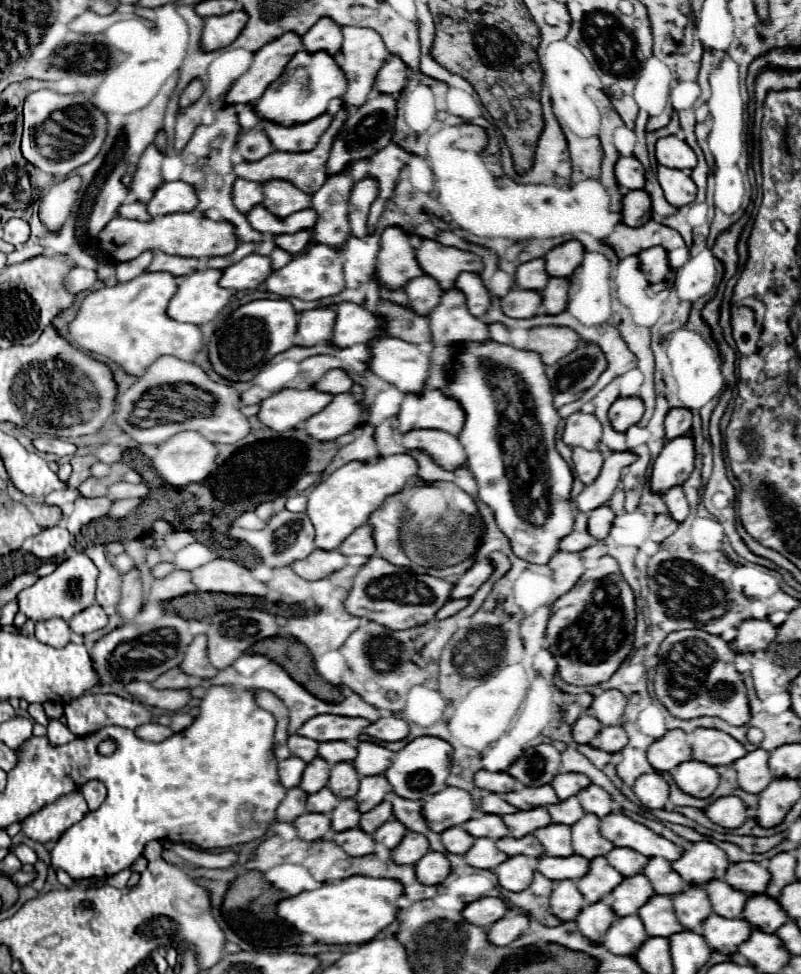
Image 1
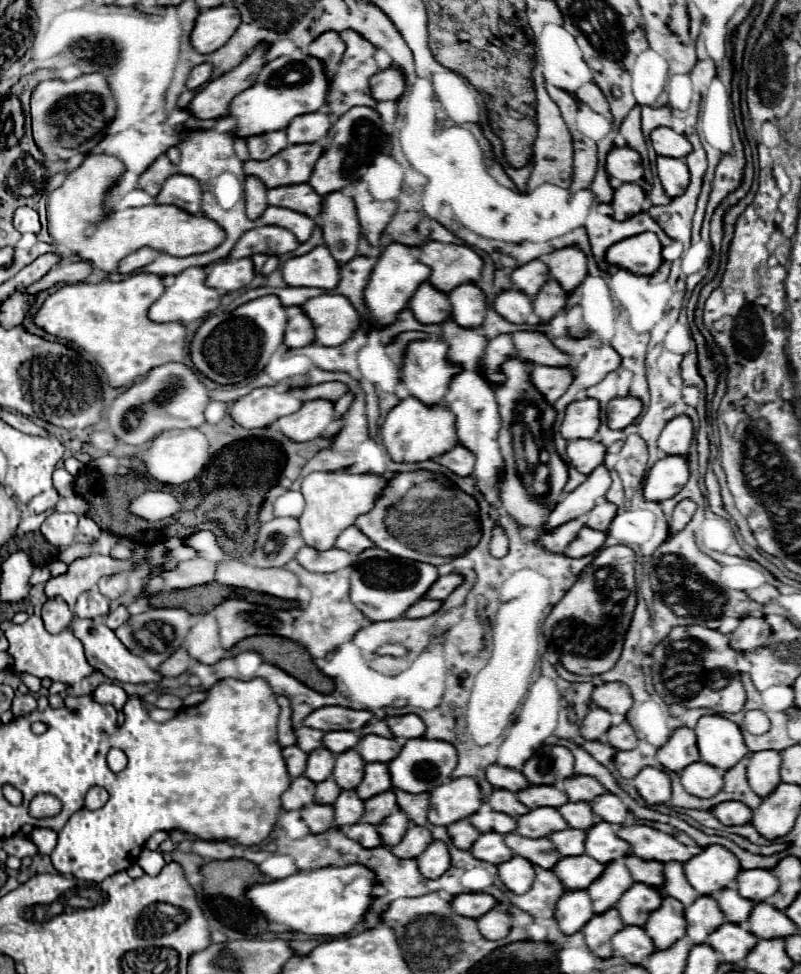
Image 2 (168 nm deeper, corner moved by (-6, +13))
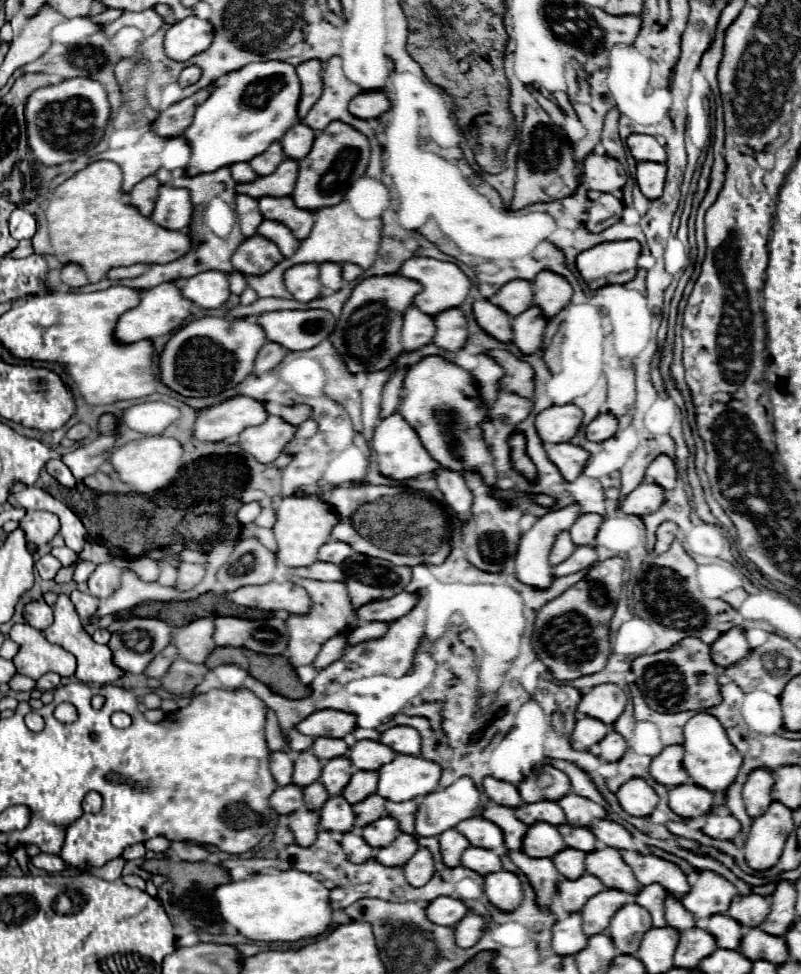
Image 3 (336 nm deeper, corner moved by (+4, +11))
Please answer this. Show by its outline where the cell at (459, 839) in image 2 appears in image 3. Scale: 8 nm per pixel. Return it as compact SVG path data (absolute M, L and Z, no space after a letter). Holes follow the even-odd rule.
M446 830L440 834L440 850L446 866L458 866L462 852L470 846L470 842L458 830Z

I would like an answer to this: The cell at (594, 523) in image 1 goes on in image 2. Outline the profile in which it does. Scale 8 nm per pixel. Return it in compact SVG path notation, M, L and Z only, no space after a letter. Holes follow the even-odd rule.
M606 500L598 502L598 504L588 512L586 526L588 526L588 528L592 528L592 530L606 532L606 530L608 530L608 526L610 526L610 522L612 522L612 518L616 516L616 510L618 510L618 508L616 508L614 504L606 502Z

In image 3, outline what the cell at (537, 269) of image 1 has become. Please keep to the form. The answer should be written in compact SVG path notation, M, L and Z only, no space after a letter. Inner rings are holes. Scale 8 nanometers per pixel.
M510 280L506 282L492 298L490 302L494 302L496 306L504 308L504 312L508 312L510 316L522 314L528 306L532 306L534 302L534 292L532 292L532 282L530 280Z

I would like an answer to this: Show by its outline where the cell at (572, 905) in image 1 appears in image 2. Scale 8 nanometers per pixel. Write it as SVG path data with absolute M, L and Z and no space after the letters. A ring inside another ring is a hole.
M586 890L566 892L556 906L556 920L560 930L570 936L584 928L584 924L594 916L590 896Z

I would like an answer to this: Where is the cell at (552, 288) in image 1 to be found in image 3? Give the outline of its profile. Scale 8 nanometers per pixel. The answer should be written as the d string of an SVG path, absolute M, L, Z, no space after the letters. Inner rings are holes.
M532 304L528 310L524 310L512 320L514 344L524 354L538 352L542 348L544 328L546 328L546 316L536 304Z

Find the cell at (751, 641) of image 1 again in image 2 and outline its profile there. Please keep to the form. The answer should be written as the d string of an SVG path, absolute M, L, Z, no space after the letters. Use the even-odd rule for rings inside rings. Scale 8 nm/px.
M742 618L740 626L732 634L728 634L730 648L734 648L736 652L750 652L766 646L770 636L772 632L764 618Z

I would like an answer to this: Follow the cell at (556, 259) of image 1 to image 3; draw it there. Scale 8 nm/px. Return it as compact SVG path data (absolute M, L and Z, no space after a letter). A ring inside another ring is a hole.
M542 270L534 282L534 304L538 304L546 318L552 318L558 314L572 298L572 286L570 282L552 270Z

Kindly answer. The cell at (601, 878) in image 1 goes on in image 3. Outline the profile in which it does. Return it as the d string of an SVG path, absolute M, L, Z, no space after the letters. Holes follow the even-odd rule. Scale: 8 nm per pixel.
M606 888L600 894L592 896L582 908L582 930L584 930L584 934L592 936L598 932L604 932L608 928L612 914L628 902L634 902L634 896L626 894L622 890L616 890L616 888Z

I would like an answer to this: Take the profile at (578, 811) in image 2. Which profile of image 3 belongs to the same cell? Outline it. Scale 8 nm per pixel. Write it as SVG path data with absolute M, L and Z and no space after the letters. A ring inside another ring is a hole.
M564 822L564 824L558 826L558 830L560 830L566 846L570 846L570 848L580 848L584 852L590 852L590 850L594 850L594 848L600 846L600 840L592 834L590 828L572 826L572 824Z

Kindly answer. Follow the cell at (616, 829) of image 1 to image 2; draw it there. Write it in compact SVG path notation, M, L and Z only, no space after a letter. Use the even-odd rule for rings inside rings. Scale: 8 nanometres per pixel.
M618 826L616 836L626 840L632 848L632 854L646 862L656 860L662 864L668 862L684 864L686 860L692 858L690 850L684 844L650 826Z

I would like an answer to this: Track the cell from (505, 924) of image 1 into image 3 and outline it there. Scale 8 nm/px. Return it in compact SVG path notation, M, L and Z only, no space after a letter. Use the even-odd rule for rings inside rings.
M468 912L468 914L454 926L454 930L456 930L456 944L462 946L462 948L470 948L470 946L474 946L474 944L482 938L482 934L486 932L486 930L484 930L484 918L478 916L476 912Z

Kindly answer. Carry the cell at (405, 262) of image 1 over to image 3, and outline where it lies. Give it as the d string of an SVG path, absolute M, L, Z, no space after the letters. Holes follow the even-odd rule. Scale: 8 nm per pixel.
M400 274L364 278L342 308L342 316L330 334L330 340L350 372L370 372L386 368L402 350L400 326L402 314L420 292L420 282Z

